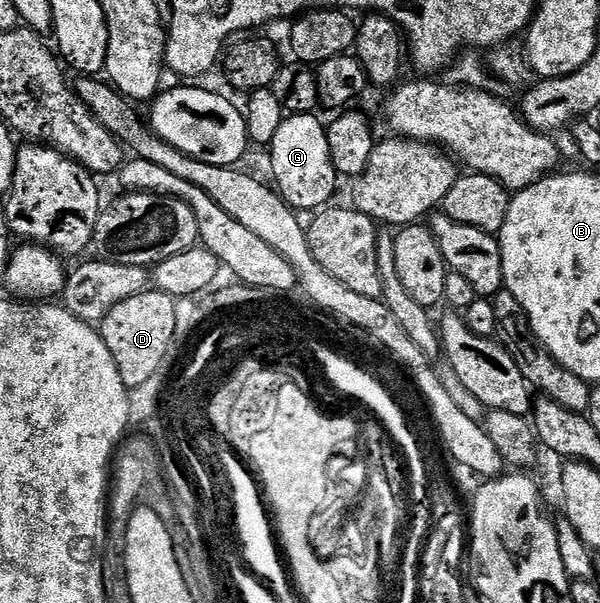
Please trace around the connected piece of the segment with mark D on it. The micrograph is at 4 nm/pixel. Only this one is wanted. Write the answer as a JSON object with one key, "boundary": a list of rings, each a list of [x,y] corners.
{"boundary":[[[149,288],[143,294],[130,296],[130,300],[122,300],[122,304],[115,306],[99,323],[100,335],[114,360],[128,362],[128,366],[118,366],[125,386],[145,384],[150,376],[161,373],[166,350],[174,345],[176,301],[161,290]]]}

